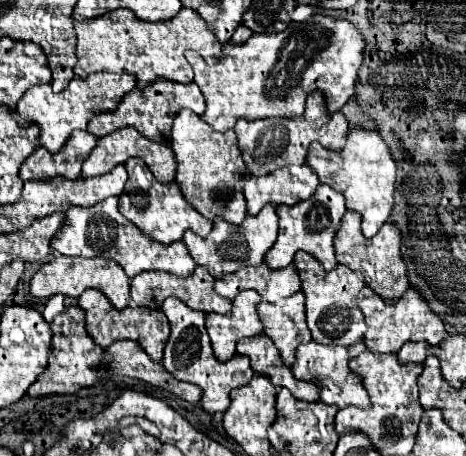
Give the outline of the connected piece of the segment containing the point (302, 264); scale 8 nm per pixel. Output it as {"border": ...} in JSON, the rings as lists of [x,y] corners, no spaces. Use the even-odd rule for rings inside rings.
{"border":[[[302,251],[294,257],[294,263],[302,279],[302,293],[306,295],[306,323],[312,333],[312,341],[342,347],[358,343],[366,331],[364,317],[360,315],[360,311],[356,311],[356,297],[364,287],[364,277],[344,265],[338,265],[336,269],[326,273],[308,253]]]}

